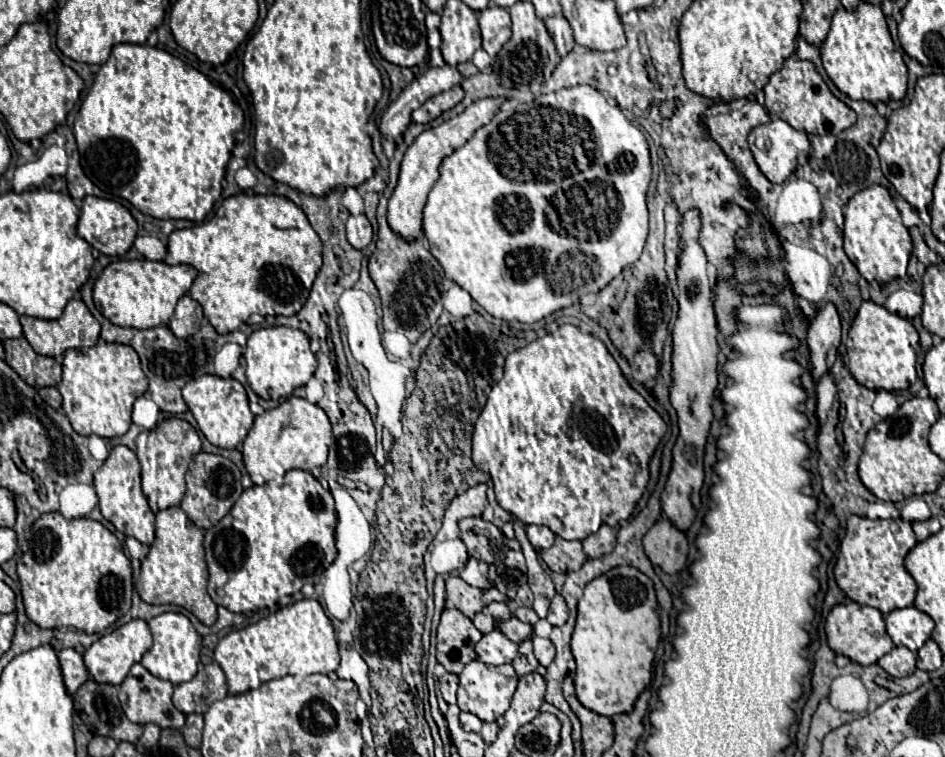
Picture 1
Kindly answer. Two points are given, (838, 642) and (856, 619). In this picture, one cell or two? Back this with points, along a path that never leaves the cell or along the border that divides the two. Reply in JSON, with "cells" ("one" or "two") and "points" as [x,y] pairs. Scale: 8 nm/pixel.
{"cells":"one","points":[[843,638]]}

